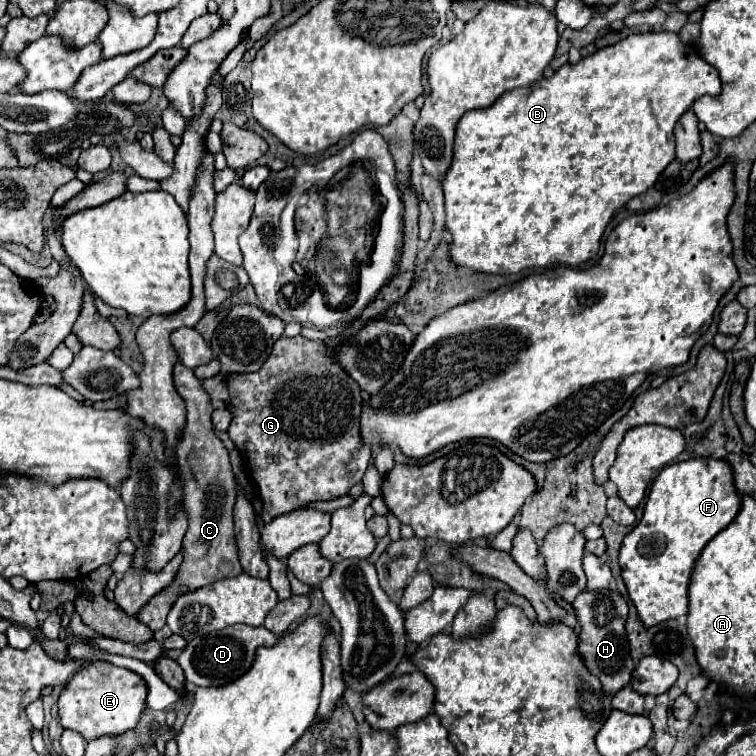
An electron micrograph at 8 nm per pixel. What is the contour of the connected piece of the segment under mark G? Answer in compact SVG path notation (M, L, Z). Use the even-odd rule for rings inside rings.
M407 184L405 196L403 196L403 246L399 256L399 268L393 274L393 278L379 290L375 300L363 310L363 314L353 322L353 326L347 330L345 336L331 338L327 342L313 342L303 336L295 338L279 338L271 350L271 356L267 362L251 374L233 374L227 380L229 386L229 410L233 414L233 422L229 426L229 436L239 448L245 466L251 474L251 480L257 484L261 500L263 500L263 522L269 522L269 518L277 518L277 514L289 514L297 508L303 508L309 502L315 500L333 500L339 496L345 496L351 486L361 482L369 460L371 460L371 448L361 444L359 434L359 416L361 416L361 388L357 382L341 370L341 366L331 358L331 350L335 344L341 344L349 336L353 336L357 330L361 330L371 318L383 316L383 312L389 308L389 304L397 302L407 294L409 284L413 284L415 278L415 258L419 252L419 228L417 228L417 198L413 198L413 190L417 190L413 184Z

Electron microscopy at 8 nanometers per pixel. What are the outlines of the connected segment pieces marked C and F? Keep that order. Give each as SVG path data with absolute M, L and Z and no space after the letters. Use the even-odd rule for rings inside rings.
M181 362L175 364L173 370L175 388L185 400L187 406L187 424L181 434L181 442L177 446L177 464L179 464L179 476L183 482L183 504L185 512L189 516L189 530L183 538L183 564L179 568L179 574L175 580L167 586L167 590L153 596L139 612L137 618L151 626L151 630L161 630L165 626L165 618L181 594L187 594L193 588L201 588L207 584L213 584L227 576L227 572L233 568L233 576L241 574L239 564L239 552L233 532L233 502L237 496L229 454L223 442L213 434L211 428L211 414L213 406L209 400L209 394L203 390L201 380L193 374L193 370L185 368ZM233 558L233 562L229 560Z
M693 458L665 466L649 492L643 518L623 538L621 576L645 628L687 614L687 588L701 548L721 532L741 508L729 466L715 458Z

